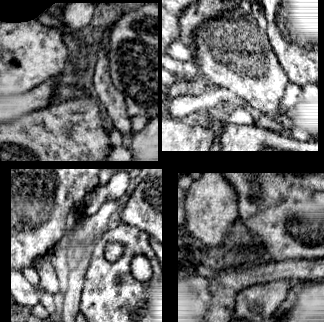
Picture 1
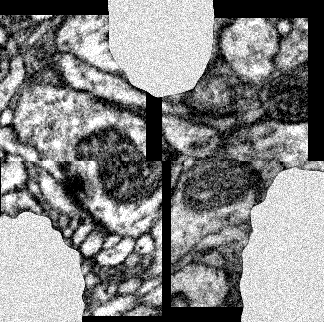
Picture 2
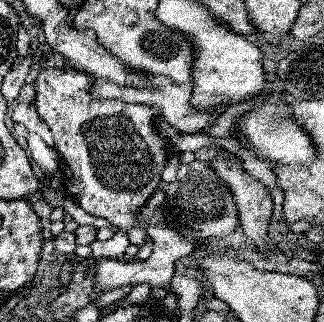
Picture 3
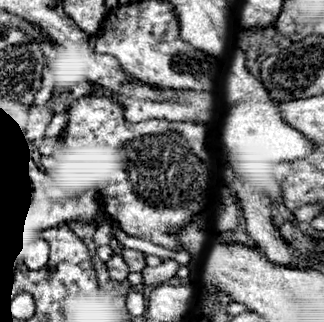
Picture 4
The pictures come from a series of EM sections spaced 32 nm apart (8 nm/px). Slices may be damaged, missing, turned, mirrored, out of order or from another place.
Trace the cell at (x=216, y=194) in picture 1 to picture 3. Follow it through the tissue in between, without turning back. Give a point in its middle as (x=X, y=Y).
(x=272, y=4)

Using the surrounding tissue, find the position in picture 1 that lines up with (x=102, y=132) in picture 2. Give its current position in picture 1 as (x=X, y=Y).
(x=16, y=144)

